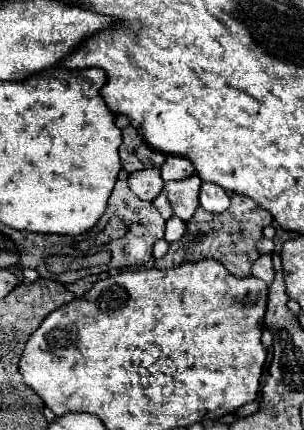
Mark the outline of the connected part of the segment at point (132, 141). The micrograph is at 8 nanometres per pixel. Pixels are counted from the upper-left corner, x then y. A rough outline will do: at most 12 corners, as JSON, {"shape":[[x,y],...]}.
{"shape":[[117,116],[123,170],[161,168],[165,156]]}

